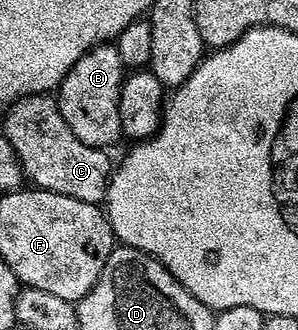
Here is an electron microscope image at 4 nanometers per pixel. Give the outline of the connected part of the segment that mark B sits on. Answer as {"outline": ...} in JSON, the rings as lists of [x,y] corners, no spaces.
{"outline":[[[115,43],[94,45],[73,65],[69,75],[65,75],[57,90],[59,110],[83,143],[107,149],[115,140],[120,140],[123,128],[119,100],[124,76],[125,66]]]}

